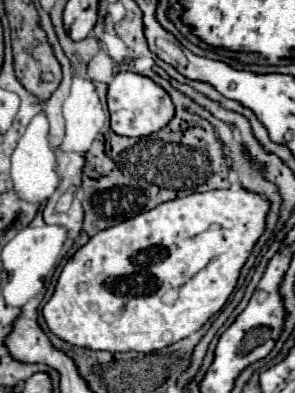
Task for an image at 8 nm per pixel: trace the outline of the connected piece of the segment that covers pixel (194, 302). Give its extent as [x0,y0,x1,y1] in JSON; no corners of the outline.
[42,188,270,352]

